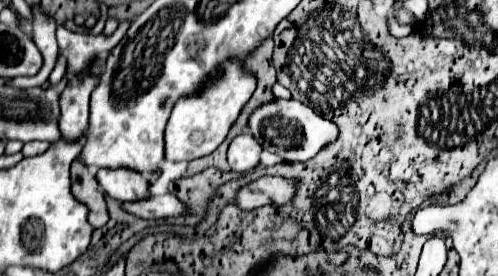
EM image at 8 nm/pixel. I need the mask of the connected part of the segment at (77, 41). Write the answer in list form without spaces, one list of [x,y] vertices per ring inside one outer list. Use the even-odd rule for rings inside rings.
[[[107,19],[103,35],[85,35],[85,33],[75,33],[75,31],[65,29],[65,27],[59,27],[57,29],[59,49],[69,49],[67,51],[69,69],[73,67],[73,71],[69,71],[69,75],[87,69],[89,63],[93,61],[93,57],[95,57],[95,63],[91,65],[89,75],[101,75],[103,73],[103,65],[105,65],[105,55],[123,39],[127,27],[129,27],[129,23],[121,23],[117,27],[115,19]]]

